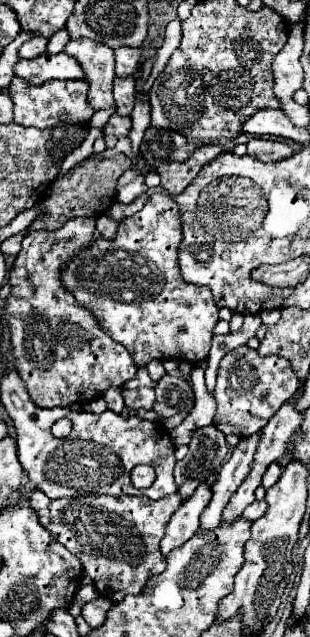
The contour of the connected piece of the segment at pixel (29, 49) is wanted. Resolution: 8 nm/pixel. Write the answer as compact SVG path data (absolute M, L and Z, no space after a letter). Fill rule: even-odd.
M36 35L20 47L18 55L20 55L20 59L34 59L46 51L46 45L48 45L48 39L42 35Z

